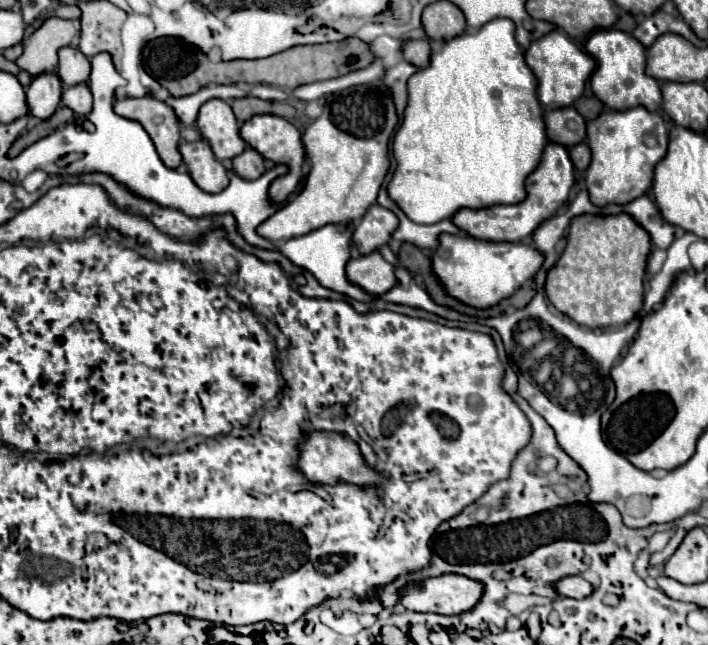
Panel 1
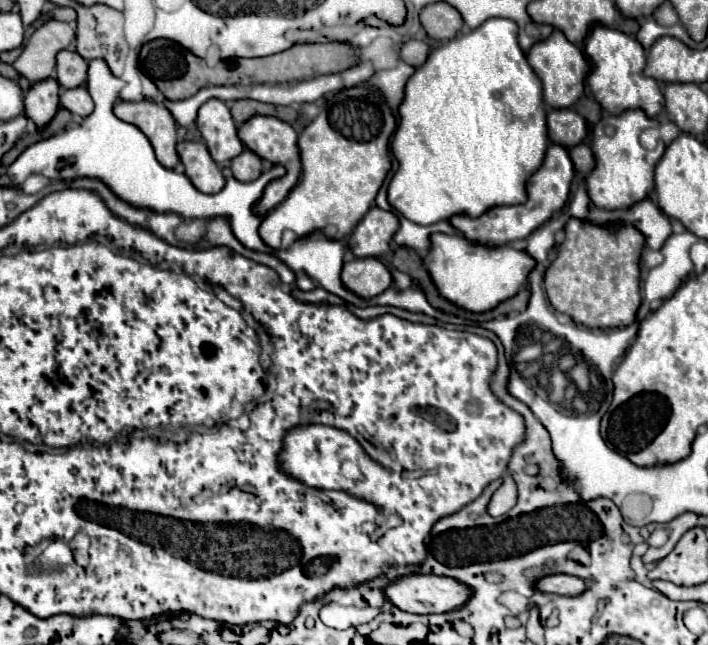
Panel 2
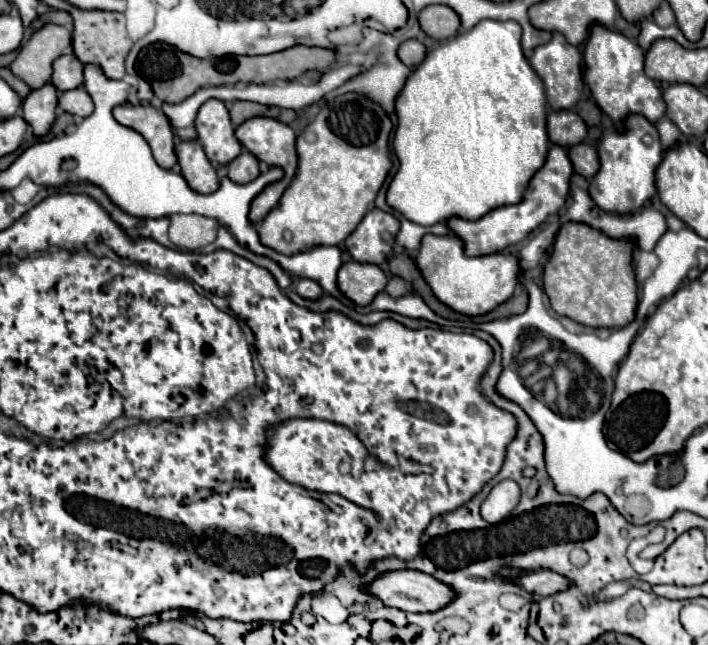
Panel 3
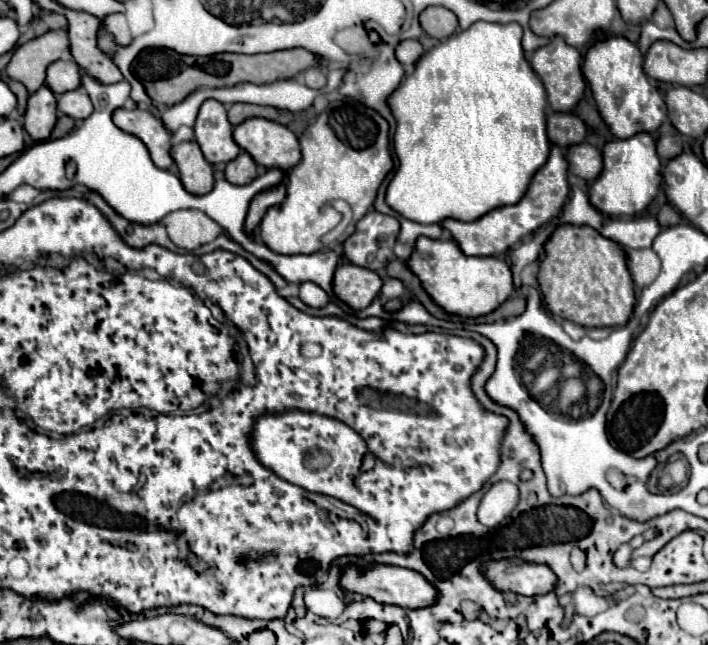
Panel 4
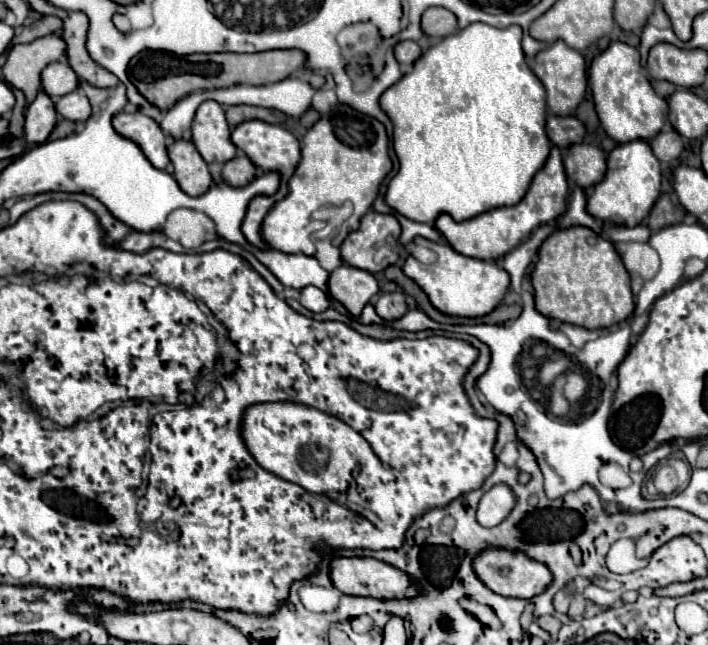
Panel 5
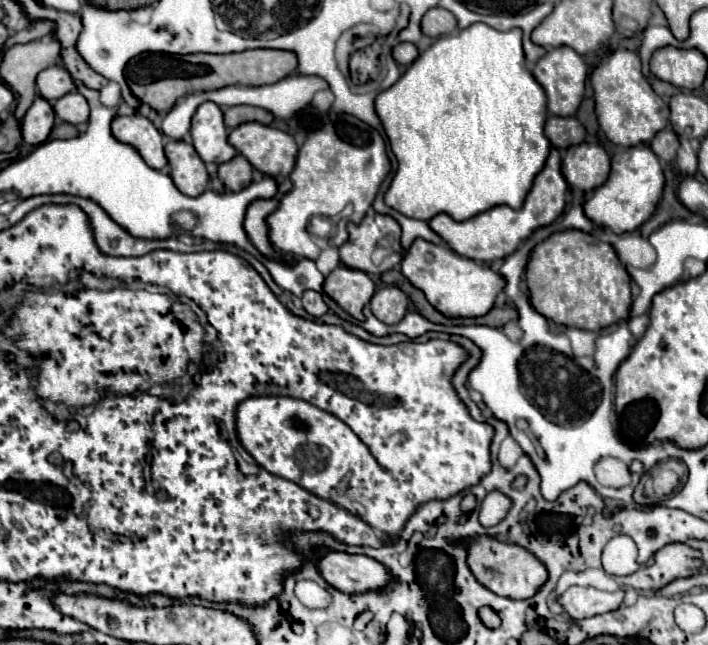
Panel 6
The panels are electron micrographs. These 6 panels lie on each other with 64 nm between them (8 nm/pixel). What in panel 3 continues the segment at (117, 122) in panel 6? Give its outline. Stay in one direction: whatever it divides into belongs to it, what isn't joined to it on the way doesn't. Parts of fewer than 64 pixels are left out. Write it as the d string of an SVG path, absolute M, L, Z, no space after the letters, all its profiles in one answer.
M150 104L144 106L116 106L114 118L118 124L136 130L144 136L148 146L152 148L154 160L160 168L172 168L176 164L174 154L174 132L164 116L164 112L156 110Z

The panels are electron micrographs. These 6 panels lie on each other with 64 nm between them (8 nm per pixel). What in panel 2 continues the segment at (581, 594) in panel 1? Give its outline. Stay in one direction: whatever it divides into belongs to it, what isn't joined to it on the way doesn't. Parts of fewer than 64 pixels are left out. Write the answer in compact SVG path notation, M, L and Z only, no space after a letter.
M552 574L552 576L544 576L540 580L536 580L536 590L544 592L544 594L562 594L562 596L576 596L582 594L586 584L584 580L576 578L576 576L568 576L568 574Z

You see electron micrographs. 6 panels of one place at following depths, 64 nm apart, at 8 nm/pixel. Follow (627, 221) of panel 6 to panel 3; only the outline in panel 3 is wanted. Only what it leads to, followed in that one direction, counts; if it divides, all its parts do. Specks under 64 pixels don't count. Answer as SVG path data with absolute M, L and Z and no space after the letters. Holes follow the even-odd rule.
M628 116L626 132L618 132L616 126L604 130L604 136L598 144L600 154L600 170L590 180L590 198L604 212L614 214L630 214L642 208L656 194L656 168L662 160L662 144L654 124L650 124L644 116ZM644 136L650 136L652 142L644 144Z

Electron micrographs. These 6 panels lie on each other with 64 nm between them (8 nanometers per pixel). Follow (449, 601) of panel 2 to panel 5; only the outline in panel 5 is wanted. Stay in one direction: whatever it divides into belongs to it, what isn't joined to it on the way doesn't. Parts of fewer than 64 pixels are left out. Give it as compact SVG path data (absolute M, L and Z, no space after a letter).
M332 558L330 562L330 580L334 588L338 588L342 594L350 596L372 596L378 600L390 600L390 598L412 598L420 594L418 586L408 578L408 574L400 572L398 568L384 564L376 558Z

